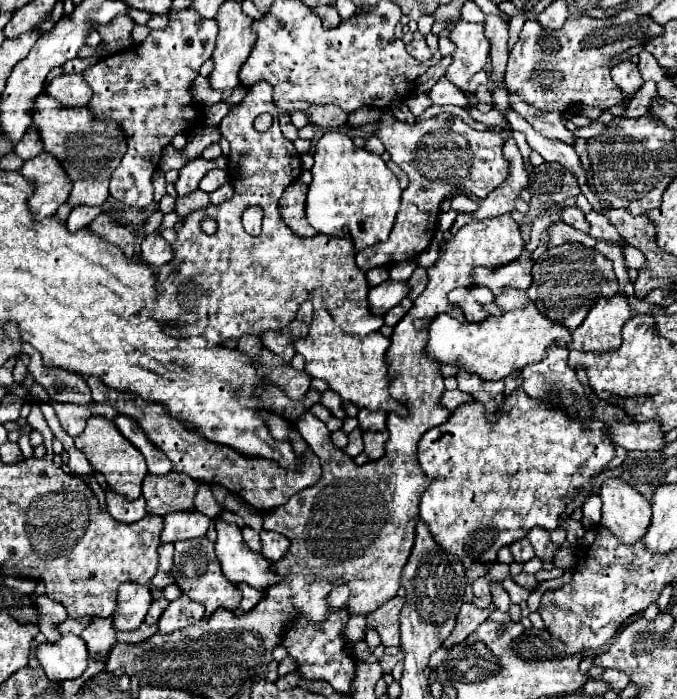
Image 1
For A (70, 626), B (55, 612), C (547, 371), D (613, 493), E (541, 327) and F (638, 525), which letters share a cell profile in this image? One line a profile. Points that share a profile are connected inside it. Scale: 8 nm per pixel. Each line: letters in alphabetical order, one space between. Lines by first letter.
A
B
C
D F
E

